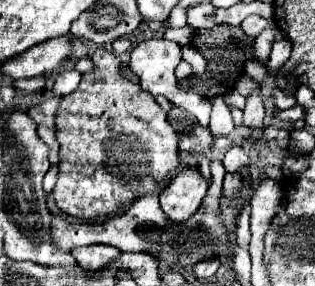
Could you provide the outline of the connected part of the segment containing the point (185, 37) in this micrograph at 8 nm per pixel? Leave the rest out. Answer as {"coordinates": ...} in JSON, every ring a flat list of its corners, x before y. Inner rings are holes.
{"coordinates":[[183,26,183,28,167,28,165,34,163,34,163,38,173,40,173,42,177,42,181,46,189,44,191,42,191,36,193,36,193,28,189,28,189,26]]}

